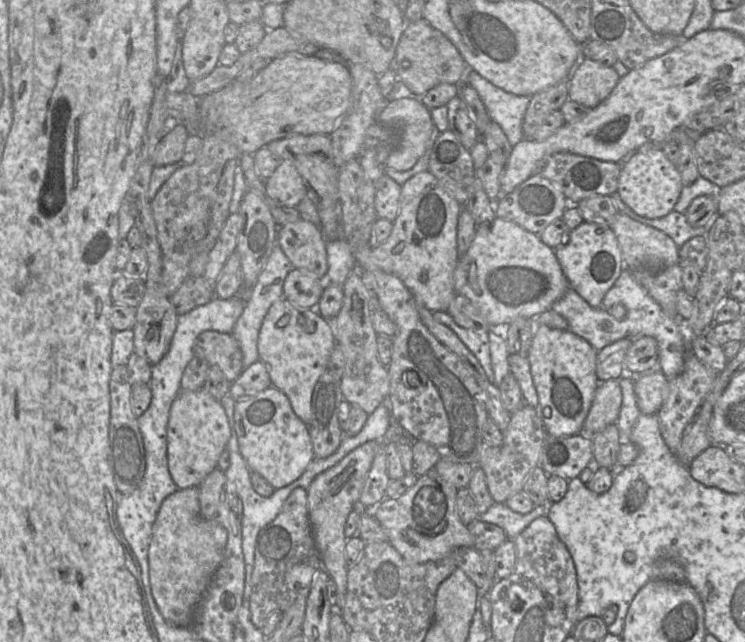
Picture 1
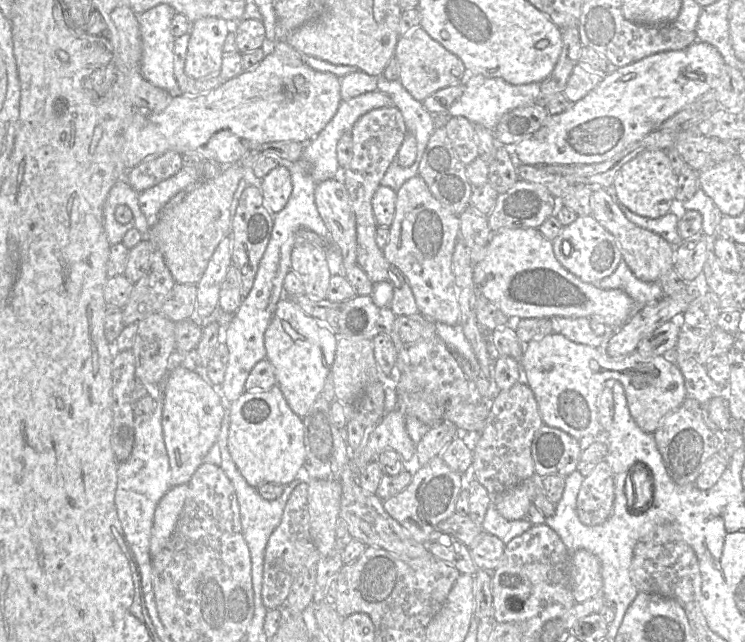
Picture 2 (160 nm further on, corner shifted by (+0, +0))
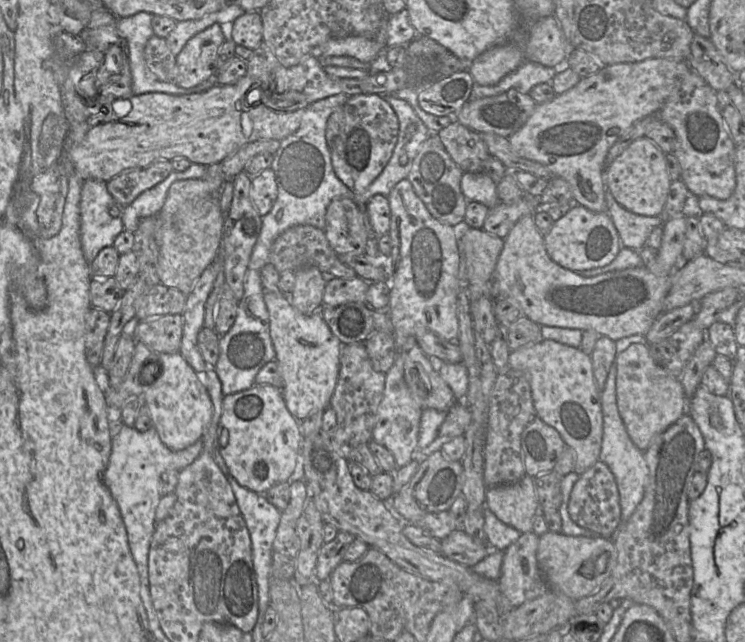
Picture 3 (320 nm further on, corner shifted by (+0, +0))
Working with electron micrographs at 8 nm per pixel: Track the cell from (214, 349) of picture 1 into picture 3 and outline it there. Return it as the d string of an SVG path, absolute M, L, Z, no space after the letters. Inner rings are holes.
M179 314L155 316L139 322L134 339L155 353L173 354L180 351L184 320Z

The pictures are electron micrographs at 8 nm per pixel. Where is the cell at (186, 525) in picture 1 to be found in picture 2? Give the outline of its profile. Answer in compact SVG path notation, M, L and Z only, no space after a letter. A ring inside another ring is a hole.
M188 484L173 486L157 504L151 530L150 554L157 555L168 542L183 511Z

